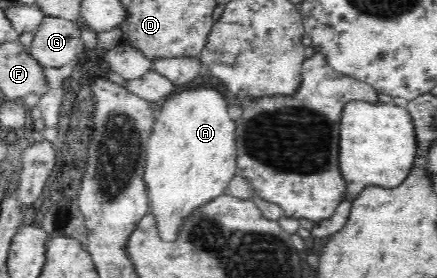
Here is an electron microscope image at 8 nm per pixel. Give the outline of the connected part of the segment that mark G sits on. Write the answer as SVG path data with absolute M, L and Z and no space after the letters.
M45 17L34 31L27 51L40 66L60 68L70 64L84 50L81 35L74 21Z

